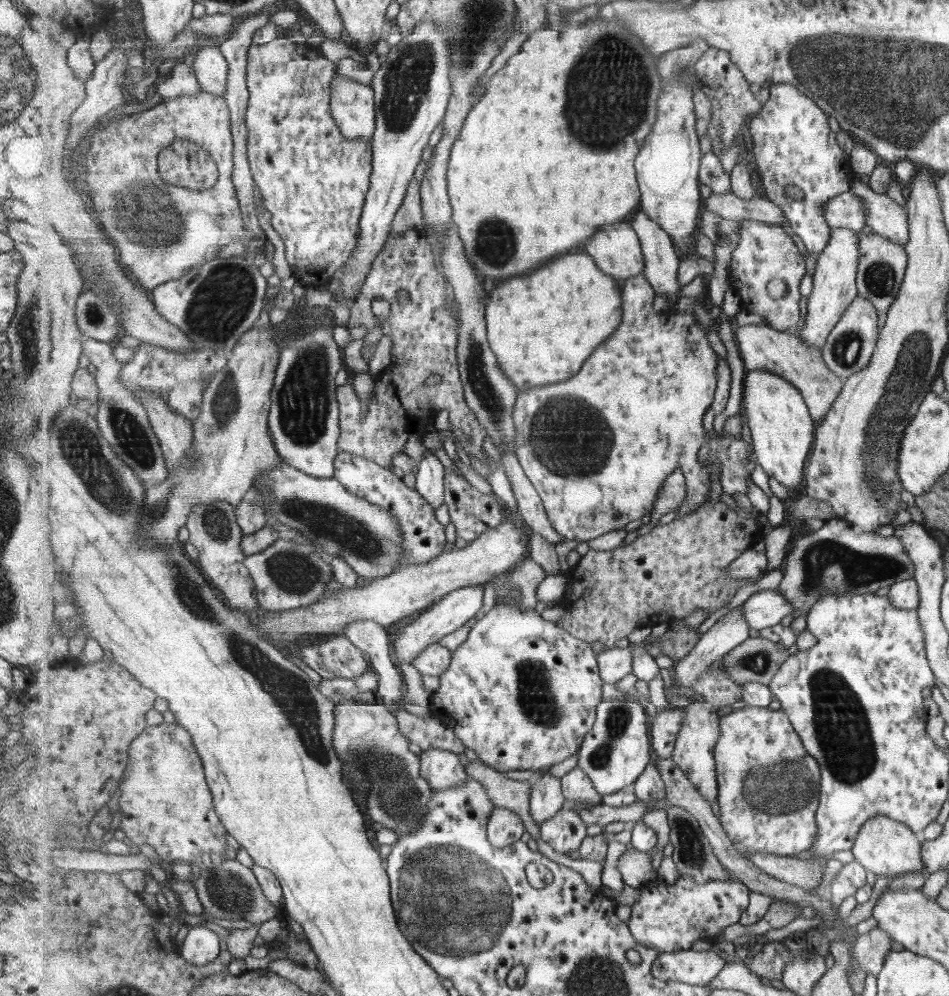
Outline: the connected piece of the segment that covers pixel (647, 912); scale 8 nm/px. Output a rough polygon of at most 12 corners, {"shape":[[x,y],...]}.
{"shape":[[680,871],[640,890],[628,925],[660,953],[739,923],[750,888]]}

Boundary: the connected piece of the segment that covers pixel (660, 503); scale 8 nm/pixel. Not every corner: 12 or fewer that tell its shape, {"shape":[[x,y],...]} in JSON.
{"shape":[[677,468],[660,488],[652,513],[637,538],[687,498],[686,476]]}

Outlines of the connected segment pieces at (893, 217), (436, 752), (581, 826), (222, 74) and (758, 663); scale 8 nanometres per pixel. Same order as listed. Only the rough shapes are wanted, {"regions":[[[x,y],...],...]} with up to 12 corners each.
{"regions":[[[856,179],[873,233],[904,246],[905,207]],[[431,749],[421,753],[422,774],[434,790],[470,780],[459,755]],[[566,805],[540,825],[542,840],[565,855],[587,836],[581,815]],[[219,45],[196,50],[202,91],[225,95],[230,66]],[[749,637],[723,660],[739,684],[770,685],[791,652]]]}

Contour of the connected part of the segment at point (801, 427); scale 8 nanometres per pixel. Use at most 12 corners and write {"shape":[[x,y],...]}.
{"shape":[[748,371],[742,409],[769,477],[793,490],[814,448],[803,393]]}

